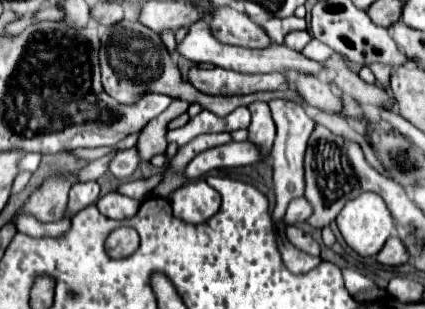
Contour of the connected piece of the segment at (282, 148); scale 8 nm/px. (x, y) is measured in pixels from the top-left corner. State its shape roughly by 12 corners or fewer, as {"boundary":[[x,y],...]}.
{"boundary":[[291,101],[269,103],[277,125],[273,223],[305,193],[305,149],[315,129]]}

